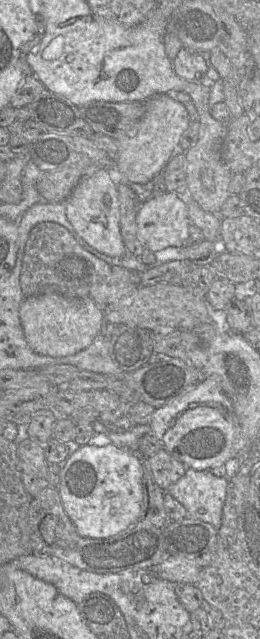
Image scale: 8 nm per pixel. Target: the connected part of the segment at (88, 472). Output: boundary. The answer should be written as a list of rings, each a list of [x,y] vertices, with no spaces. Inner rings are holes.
[[[107,444],[81,445],[62,464],[57,487],[63,508],[80,536],[109,538],[140,519],[142,507],[141,457],[136,453]]]

